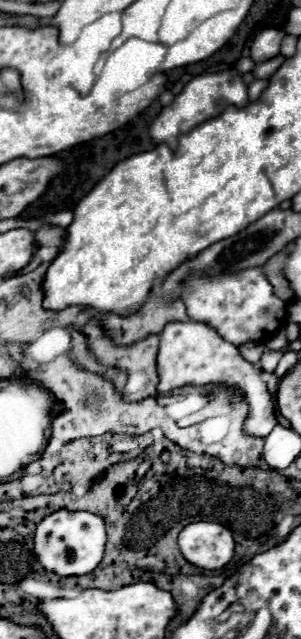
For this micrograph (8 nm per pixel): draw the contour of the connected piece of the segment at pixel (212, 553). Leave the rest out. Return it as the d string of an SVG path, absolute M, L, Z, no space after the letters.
M196 521L186 525L178 535L178 545L186 561L202 569L220 569L234 555L232 533L212 521Z

